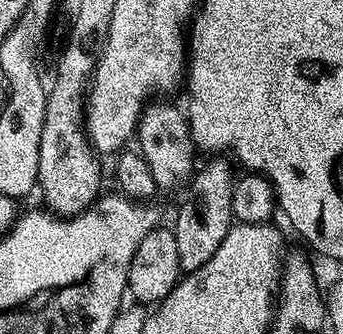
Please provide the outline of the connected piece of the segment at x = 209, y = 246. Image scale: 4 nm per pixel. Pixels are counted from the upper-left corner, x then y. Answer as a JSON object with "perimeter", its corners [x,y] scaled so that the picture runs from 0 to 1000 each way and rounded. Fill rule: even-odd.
{"perimeter":[[[609,476],[598,497],[566,515],[545,563],[539,593],[516,626],[516,665],[499,674],[510,704],[510,731],[522,740],[522,787],[531,820],[569,814],[627,751],[638,728],[668,701],[685,659],[676,638],[676,572],[685,545],[682,497],[656,476]]]}

